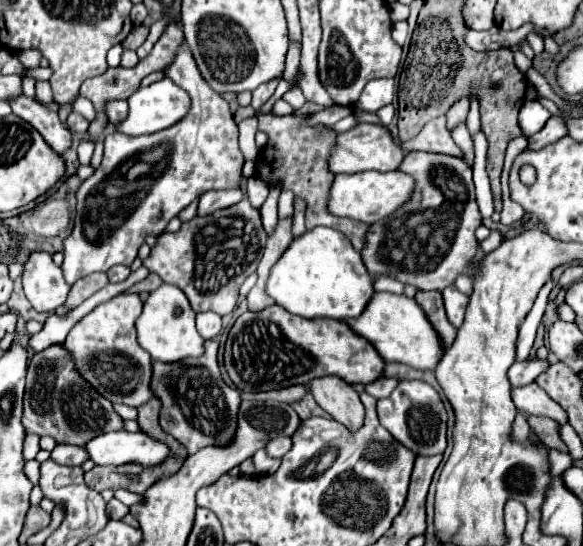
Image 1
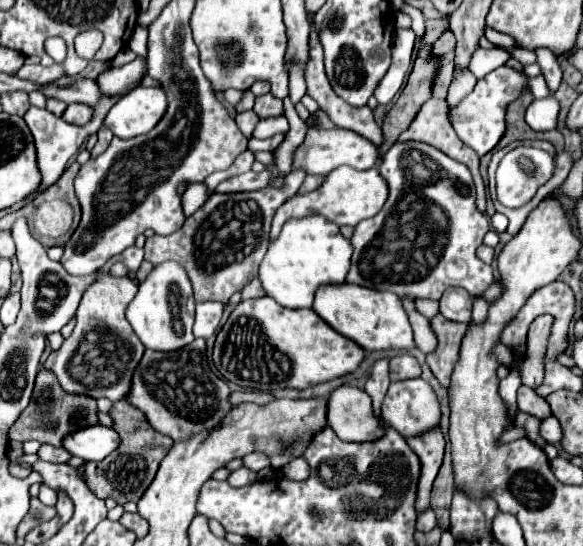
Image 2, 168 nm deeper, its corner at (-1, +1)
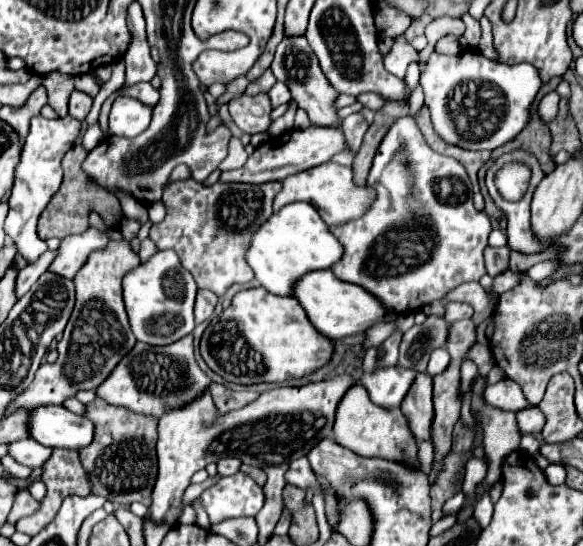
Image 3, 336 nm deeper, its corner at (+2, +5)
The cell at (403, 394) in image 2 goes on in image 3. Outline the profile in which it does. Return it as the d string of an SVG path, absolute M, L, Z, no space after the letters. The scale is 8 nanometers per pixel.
M396 364L390 368L380 368L372 374L362 374L360 382L368 390L370 400L376 406L392 410L402 406L402 400L412 388L414 378L416 378L416 372Z

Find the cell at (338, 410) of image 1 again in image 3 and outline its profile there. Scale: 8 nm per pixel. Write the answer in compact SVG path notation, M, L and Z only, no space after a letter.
M354 384L348 388L348 394L340 400L340 406L336 408L336 422L334 422L334 440L342 446L348 446L360 456L380 456L388 460L406 462L414 468L418 468L416 460L416 440L408 428L406 418L400 410L384 410L380 406L374 406L368 398L368 392L364 386Z

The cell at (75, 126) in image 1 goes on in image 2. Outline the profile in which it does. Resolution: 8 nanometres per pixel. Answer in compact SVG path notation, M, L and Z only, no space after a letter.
M69 104L63 118L67 122L71 122L71 124L83 126L83 124L87 124L91 120L91 114L93 114L93 108L87 106L87 104Z

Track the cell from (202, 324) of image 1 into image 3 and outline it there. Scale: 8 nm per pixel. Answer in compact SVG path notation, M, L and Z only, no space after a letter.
M198 290L196 306L194 306L196 324L202 324L204 320L208 320L208 318L214 314L216 302L218 302L218 296L216 296L216 294L212 294L212 292L208 292L208 290Z

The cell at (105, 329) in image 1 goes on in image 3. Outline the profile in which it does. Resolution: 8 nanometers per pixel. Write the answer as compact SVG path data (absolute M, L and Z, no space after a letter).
M110 242L104 250L92 252L88 262L74 276L76 284L76 306L64 328L64 336L58 342L56 362L44 362L36 372L34 382L24 390L8 408L12 414L16 408L36 408L40 404L62 404L68 398L76 398L78 390L96 390L114 366L134 348L136 338L130 330L128 316L122 302L122 278L128 270L140 264L136 252L132 252L130 242Z

